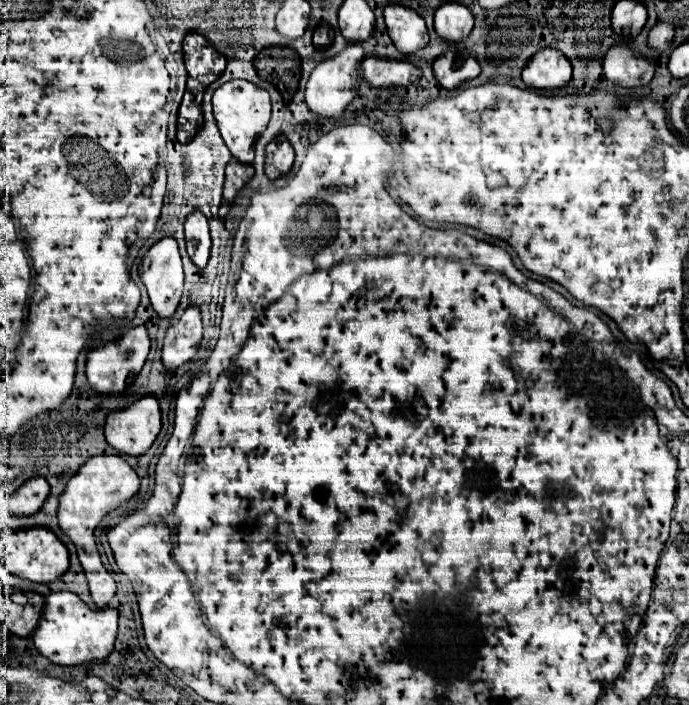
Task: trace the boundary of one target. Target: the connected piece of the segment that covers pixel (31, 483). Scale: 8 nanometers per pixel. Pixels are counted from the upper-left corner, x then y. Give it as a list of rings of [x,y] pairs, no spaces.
[[[35,476],[9,494],[9,508],[15,516],[29,516],[43,506],[47,496],[49,496],[47,480],[43,476]]]

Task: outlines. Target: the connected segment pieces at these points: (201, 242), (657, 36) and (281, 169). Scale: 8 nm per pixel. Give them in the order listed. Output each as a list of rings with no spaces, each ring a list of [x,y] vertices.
[[[193,210],[187,216],[185,240],[187,240],[187,252],[189,252],[191,260],[199,268],[205,268],[205,264],[209,260],[209,250],[211,250],[211,236],[209,236],[209,222],[203,216],[203,212]]]
[[[657,22],[651,32],[649,32],[649,46],[663,52],[671,48],[671,40],[673,40],[673,24],[669,22]]]
[[[283,134],[273,138],[267,144],[267,158],[265,158],[265,172],[267,172],[267,176],[271,180],[275,180],[281,174],[285,174],[287,170],[291,170],[293,158],[295,158],[295,152],[293,152],[293,146],[289,144],[289,140]]]

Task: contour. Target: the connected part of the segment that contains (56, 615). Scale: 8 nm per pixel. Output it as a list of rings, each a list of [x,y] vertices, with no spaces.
[[[61,590],[45,598],[43,614],[37,628],[31,634],[31,640],[35,648],[53,664],[75,666],[91,660],[105,660],[105,656],[109,656],[109,652],[113,650],[115,636],[117,636],[115,608],[91,610],[77,594],[69,590]]]

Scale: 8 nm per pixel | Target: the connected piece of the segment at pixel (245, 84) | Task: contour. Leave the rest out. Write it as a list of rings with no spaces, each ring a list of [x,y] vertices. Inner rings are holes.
[[[229,80],[221,84],[213,94],[213,112],[217,126],[221,130],[221,136],[231,150],[231,154],[237,160],[243,160],[245,164],[253,162],[253,144],[257,136],[267,128],[269,116],[271,116],[271,102],[269,92],[249,80]]]

